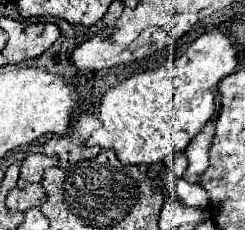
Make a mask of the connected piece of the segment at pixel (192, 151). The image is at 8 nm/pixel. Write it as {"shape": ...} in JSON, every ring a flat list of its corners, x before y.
{"shape":[[215,117,209,121,209,125,205,125,205,129,185,149,189,167,183,175,183,179,189,183,197,183,201,173,209,167,209,141,213,137,213,125,215,125]]}

